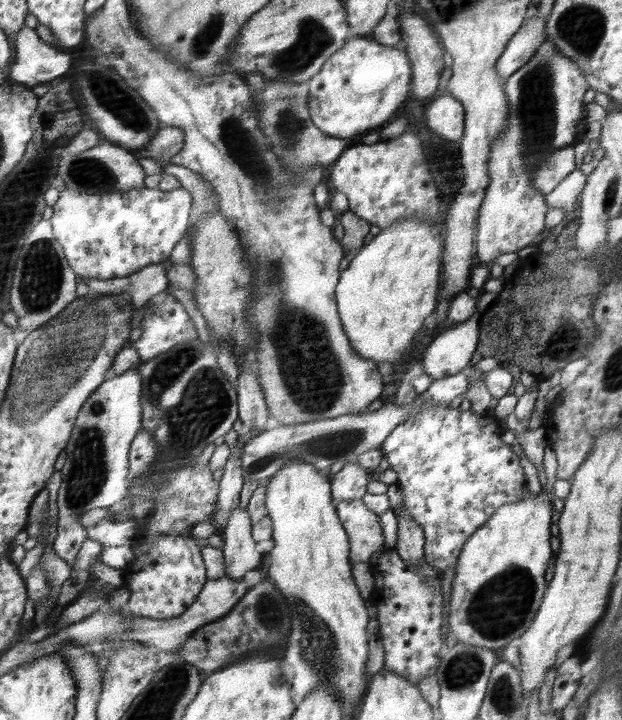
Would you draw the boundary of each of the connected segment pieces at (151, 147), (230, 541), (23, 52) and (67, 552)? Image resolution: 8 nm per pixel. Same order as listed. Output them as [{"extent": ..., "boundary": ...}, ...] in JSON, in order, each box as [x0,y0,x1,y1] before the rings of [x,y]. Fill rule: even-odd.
[{"extent":[145,126,187,168],"boundary":[[[164,126],[156,138],[145,148],[149,158],[162,164],[162,168],[170,166],[172,159],[178,156],[185,147],[187,132],[179,126]]]},{"extent":[221,506,263,578],"boundary":[[[237,506],[221,532],[225,576],[243,578],[246,572],[257,569],[263,555],[256,550],[257,542],[251,535],[251,518],[245,508]]]},{"extent":[10,28,74,88],"boundary":[[[24,28],[15,42],[17,59],[10,68],[10,78],[30,88],[52,84],[52,80],[64,76],[74,64],[70,54],[46,42],[37,29]]]},{"extent":[52,366,144,568],"boundary":[[[138,366],[132,367],[122,375],[113,376],[90,397],[81,410],[79,422],[76,423],[75,433],[67,447],[68,462],[62,470],[63,482],[58,496],[59,528],[58,537],[52,548],[67,561],[72,568],[76,568],[80,551],[89,539],[89,532],[83,523],[83,514],[94,509],[103,509],[121,503],[129,497],[131,489],[131,450],[133,442],[144,430],[143,420],[143,374]]]}]

